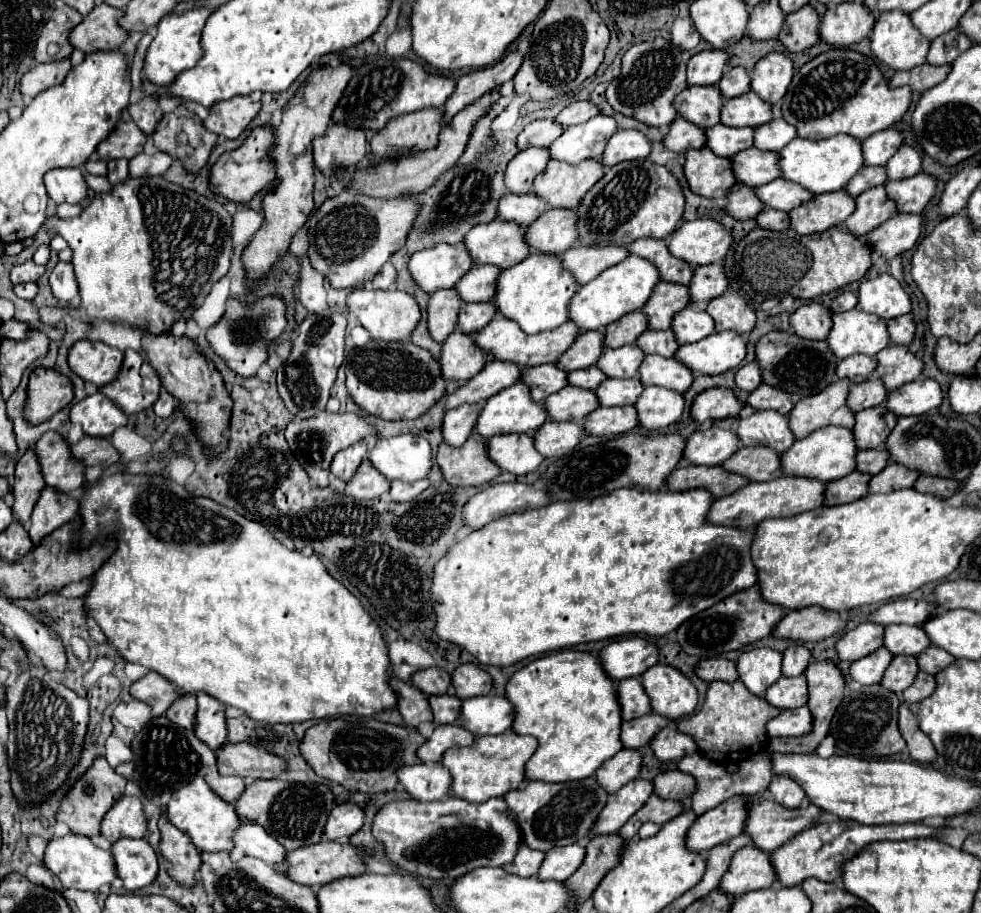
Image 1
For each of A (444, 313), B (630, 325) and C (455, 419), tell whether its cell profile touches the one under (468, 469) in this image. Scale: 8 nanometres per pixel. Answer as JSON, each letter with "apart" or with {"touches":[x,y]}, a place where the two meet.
{"A":"apart","B":"apart","C":{"touches":[455,447]}}

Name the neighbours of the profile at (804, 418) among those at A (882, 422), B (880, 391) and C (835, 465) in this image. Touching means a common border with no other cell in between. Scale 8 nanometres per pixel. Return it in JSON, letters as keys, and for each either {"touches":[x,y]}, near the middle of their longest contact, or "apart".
{"A":{"touches":[854,421]},"B":{"touches":[846,401]},"C":{"touches":[824,426]}}

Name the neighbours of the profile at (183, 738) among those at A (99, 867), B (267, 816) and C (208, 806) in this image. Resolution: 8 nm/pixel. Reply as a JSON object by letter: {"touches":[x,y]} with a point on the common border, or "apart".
{"A":"apart","B":{"touches":[239,795]},"C":{"touches":[209,788]}}

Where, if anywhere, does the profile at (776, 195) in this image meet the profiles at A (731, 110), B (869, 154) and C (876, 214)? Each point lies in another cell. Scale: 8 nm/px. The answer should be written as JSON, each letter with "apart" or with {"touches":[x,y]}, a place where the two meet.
{"A":"apart","B":"apart","C":"apart"}

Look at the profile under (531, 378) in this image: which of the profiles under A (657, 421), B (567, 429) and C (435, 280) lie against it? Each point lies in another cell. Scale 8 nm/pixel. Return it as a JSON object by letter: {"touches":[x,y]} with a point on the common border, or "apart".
{"A":"apart","B":"apart","C":"apart"}

